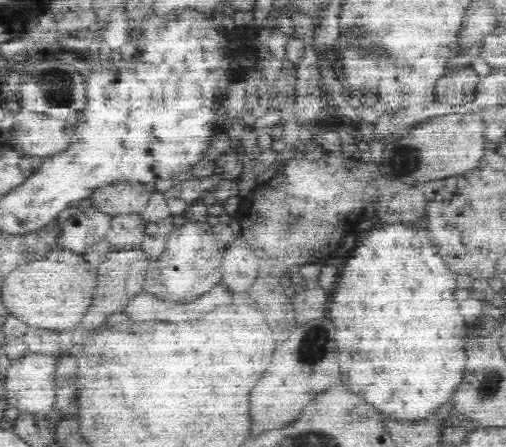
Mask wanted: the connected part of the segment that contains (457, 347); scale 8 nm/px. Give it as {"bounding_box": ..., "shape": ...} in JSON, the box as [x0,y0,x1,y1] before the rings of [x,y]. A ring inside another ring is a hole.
{"bounding_box":[328,224,466,423],"shape":[[[400,224],[370,232],[370,236],[364,240],[364,244],[346,262],[328,310],[330,310],[332,322],[336,324],[336,330],[338,330],[336,340],[338,340],[338,350],[340,350],[338,354],[340,354],[340,366],[342,366],[342,382],[340,383],[348,386],[352,392],[358,393],[360,398],[374,406],[376,411],[386,420],[418,423],[424,421],[424,418],[428,418],[444,402],[448,402],[454,396],[454,392],[458,390],[460,382],[464,380],[464,368],[466,368],[465,340],[462,340],[464,337],[464,318],[460,314],[460,303],[454,298],[454,288],[456,288],[454,276],[456,274],[452,274],[449,267],[440,259],[436,248],[430,243],[426,230],[414,225],[400,226]]]}

